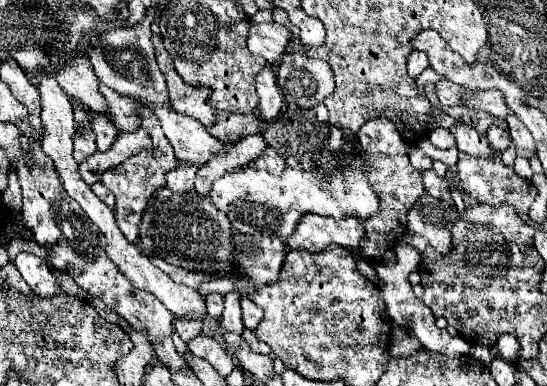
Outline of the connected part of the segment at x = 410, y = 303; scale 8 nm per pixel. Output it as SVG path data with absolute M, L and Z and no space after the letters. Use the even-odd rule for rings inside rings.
M397 246L395 248L395 264L385 264L385 262L379 262L375 264L375 272L377 272L377 278L379 278L379 284L377 288L381 290L383 294L383 300L387 304L387 312L391 316L391 320L401 326L403 330L409 330L415 334L415 338L423 344L423 348L427 350L433 350L433 352L439 352L439 354L445 354L445 356L463 356L469 352L471 344L467 340L463 340L461 336L449 336L447 332L439 330L435 326L435 316L433 312L413 294L411 290L411 284L409 284L409 274L413 270L417 270L419 266L419 260L421 260L421 254L413 248L413 246Z

